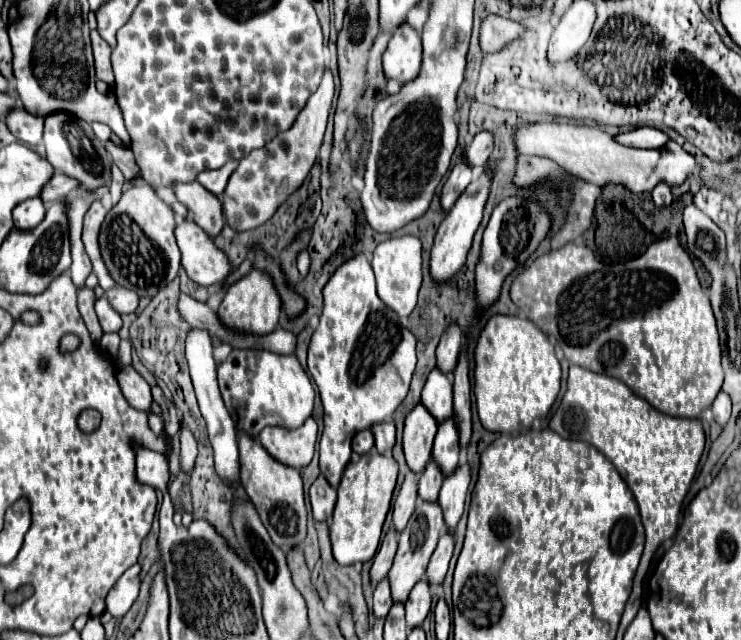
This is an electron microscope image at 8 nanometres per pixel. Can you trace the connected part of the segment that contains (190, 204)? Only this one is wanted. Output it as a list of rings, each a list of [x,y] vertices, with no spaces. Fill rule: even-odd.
[[[199,182],[173,184],[173,192],[179,202],[183,202],[193,216],[193,220],[211,236],[217,238],[223,230],[223,212],[219,198],[207,192]]]

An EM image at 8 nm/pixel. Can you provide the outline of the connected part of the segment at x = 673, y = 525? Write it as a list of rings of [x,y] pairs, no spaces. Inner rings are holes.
[[[571,366],[563,404],[553,414],[549,428],[557,432],[561,438],[581,440],[581,442],[595,446],[599,452],[603,452],[613,462],[613,466],[617,468],[617,472],[621,474],[621,478],[627,482],[629,490],[633,492],[639,512],[641,512],[641,522],[645,526],[645,550],[643,550],[641,564],[639,564],[637,578],[635,578],[635,586],[641,588],[653,554],[657,552],[661,544],[671,540],[677,532],[679,512],[691,488],[691,482],[695,480],[697,466],[699,466],[699,460],[705,448],[705,432],[703,432],[701,422],[685,420],[685,418],[671,418],[667,414],[661,414],[653,406],[649,406],[643,398],[635,396],[623,382],[609,378],[609,376],[599,376],[579,366]]]

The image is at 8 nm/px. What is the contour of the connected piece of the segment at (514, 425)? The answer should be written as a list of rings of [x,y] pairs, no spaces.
[[[491,316],[475,348],[475,398],[483,428],[507,434],[529,430],[535,418],[549,414],[559,388],[561,364],[547,336],[519,316]]]

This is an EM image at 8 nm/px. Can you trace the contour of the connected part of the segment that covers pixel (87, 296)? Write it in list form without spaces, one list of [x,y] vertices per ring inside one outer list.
[[[81,288],[77,294],[79,294],[79,312],[81,312],[83,320],[85,320],[85,326],[89,328],[91,338],[99,344],[99,340],[101,340],[101,334],[103,334],[103,332],[101,332],[101,328],[99,328],[99,322],[97,322],[95,310],[93,310],[95,294],[93,294],[93,290],[89,290],[89,288]]]

